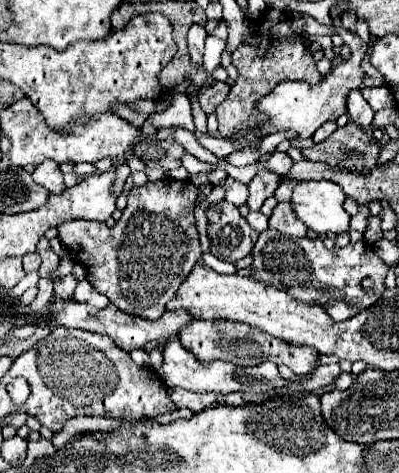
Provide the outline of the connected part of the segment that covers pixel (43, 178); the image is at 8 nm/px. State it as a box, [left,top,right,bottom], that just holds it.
[33,160,65,194]

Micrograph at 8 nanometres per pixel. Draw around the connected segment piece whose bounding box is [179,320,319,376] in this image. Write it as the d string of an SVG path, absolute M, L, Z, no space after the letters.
M193 320L193 324L185 326L179 334L183 346L187 346L201 362L211 360L227 360L241 366L255 366L257 362L275 362L289 366L297 376L305 376L313 370L319 354L307 346L289 346L287 342L277 342L277 338L269 338L261 334L261 330L253 330L251 326L233 326L233 322L201 322Z

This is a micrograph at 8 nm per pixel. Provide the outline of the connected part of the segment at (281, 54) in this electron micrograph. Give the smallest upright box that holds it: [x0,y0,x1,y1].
[215,8,321,138]

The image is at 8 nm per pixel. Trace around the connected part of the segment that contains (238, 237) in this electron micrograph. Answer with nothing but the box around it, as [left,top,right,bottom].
[207,200,257,262]

